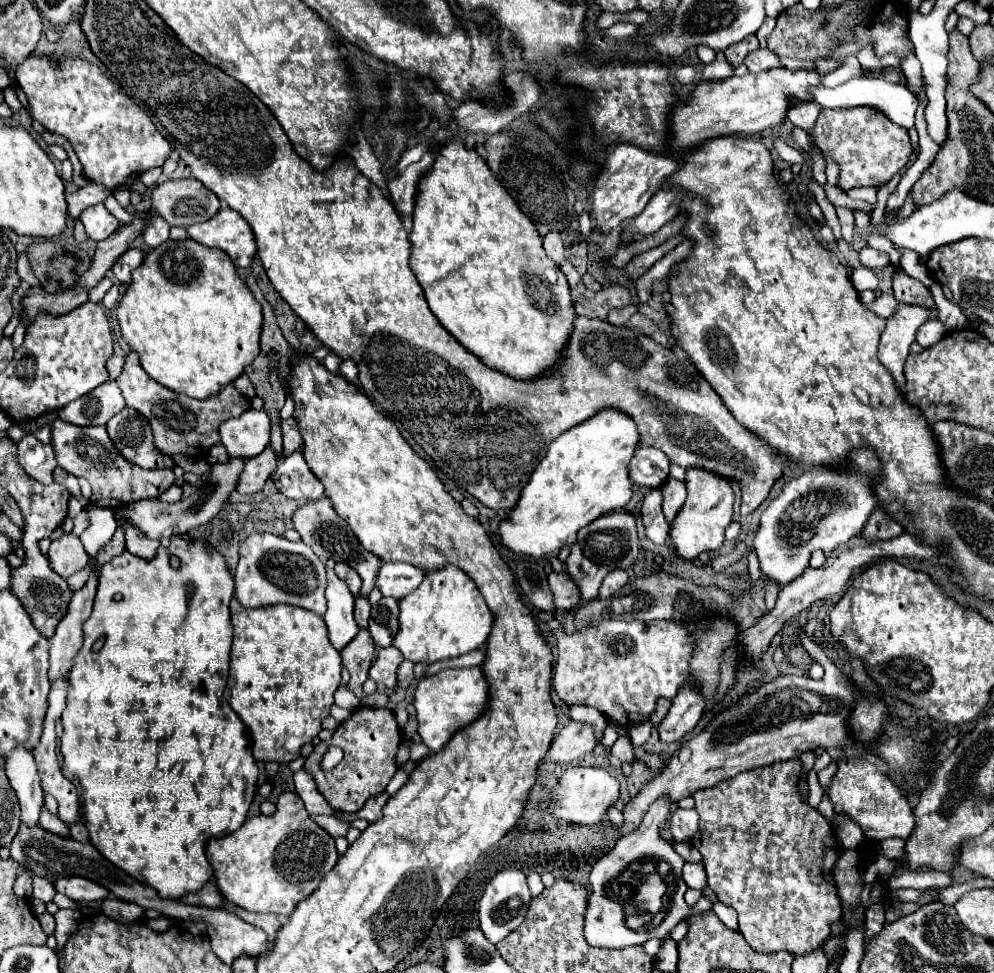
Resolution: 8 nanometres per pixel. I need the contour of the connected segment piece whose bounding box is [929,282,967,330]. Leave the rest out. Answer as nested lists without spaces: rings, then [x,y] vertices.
[[[937,282],[929,290],[931,290],[931,294],[935,298],[935,304],[937,304],[937,318],[949,330],[961,330],[965,326],[965,322],[967,322],[967,316],[961,312],[961,308],[945,298],[945,294],[943,294],[943,290],[941,290],[941,286]]]

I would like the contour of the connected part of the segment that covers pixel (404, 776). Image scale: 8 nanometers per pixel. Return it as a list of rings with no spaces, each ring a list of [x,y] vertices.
[[[399,768],[397,774],[391,778],[391,782],[389,782],[389,786],[387,786],[387,794],[393,796],[393,794],[395,794],[407,780],[409,780],[409,774],[407,774],[403,768]]]

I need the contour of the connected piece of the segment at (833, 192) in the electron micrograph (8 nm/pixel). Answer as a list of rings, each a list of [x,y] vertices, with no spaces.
[[[827,183],[824,186],[824,191],[828,200],[834,206],[843,206],[847,207],[848,209],[869,210],[869,212],[873,210],[873,208],[871,208],[869,204],[865,204],[864,201],[851,199],[847,196],[846,192]]]

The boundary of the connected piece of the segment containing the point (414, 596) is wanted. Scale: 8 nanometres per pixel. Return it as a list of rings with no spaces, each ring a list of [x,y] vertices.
[[[457,566],[429,570],[417,590],[399,602],[399,632],[393,646],[405,660],[437,662],[467,654],[485,644],[495,616],[487,608],[477,584]]]

